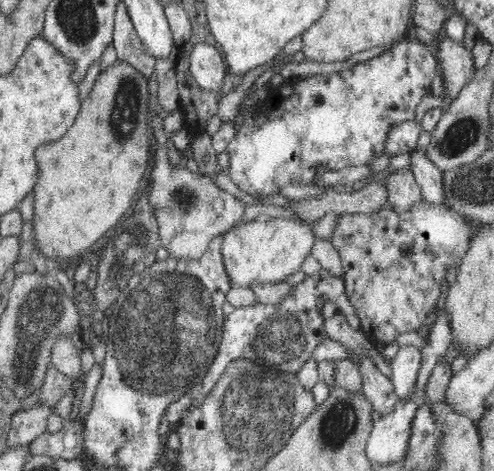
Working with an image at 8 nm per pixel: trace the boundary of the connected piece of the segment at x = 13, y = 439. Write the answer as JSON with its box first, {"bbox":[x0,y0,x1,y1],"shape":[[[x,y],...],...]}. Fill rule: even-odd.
{"bbox":[7,403,50,448],"shape":[[[45,403],[34,406],[31,410],[14,413],[11,428],[7,434],[7,448],[14,448],[18,444],[30,444],[40,434],[46,432],[50,407]]]}

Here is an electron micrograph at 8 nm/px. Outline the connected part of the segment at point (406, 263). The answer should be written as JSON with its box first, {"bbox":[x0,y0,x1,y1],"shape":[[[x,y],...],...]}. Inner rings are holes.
{"bbox":[330,200,471,346],"shape":[[[422,200],[403,213],[396,212],[388,201],[374,214],[340,214],[330,241],[339,252],[345,294],[355,308],[361,331],[377,346],[394,343],[402,333],[418,331],[440,302],[448,268],[459,266],[471,239],[464,216],[454,208]]]}

